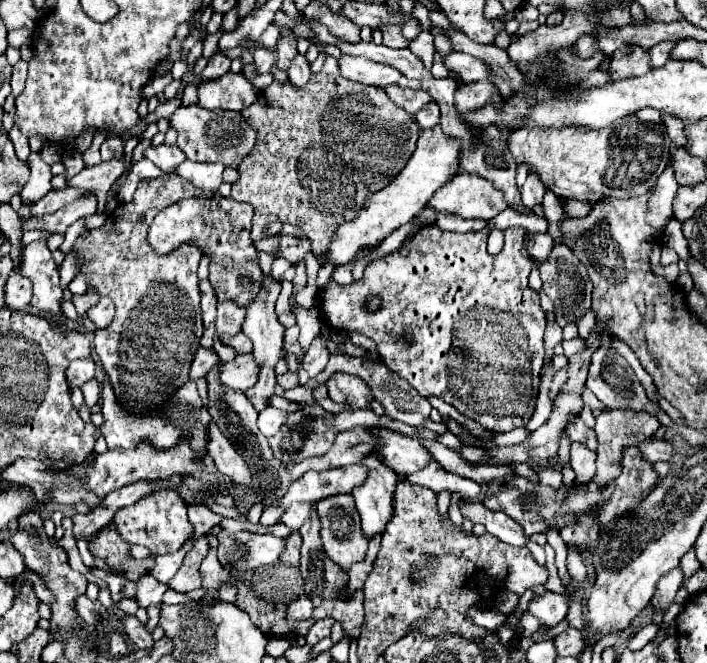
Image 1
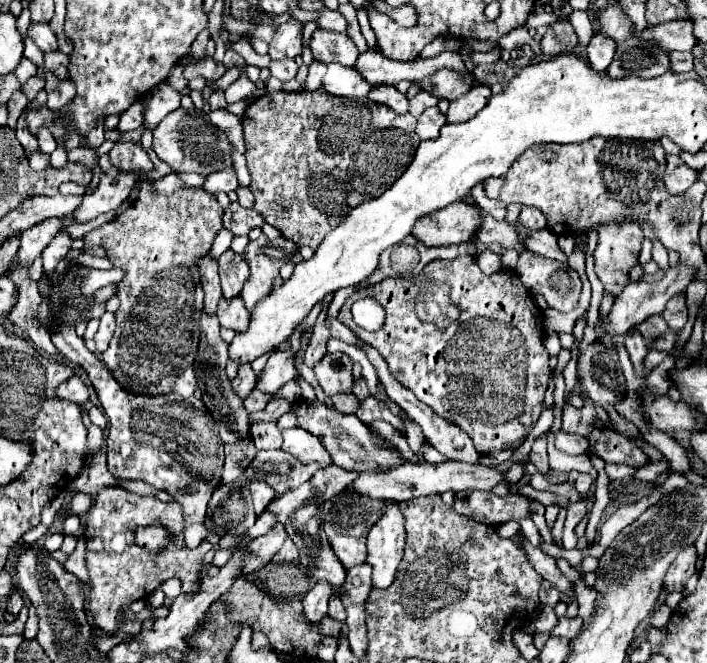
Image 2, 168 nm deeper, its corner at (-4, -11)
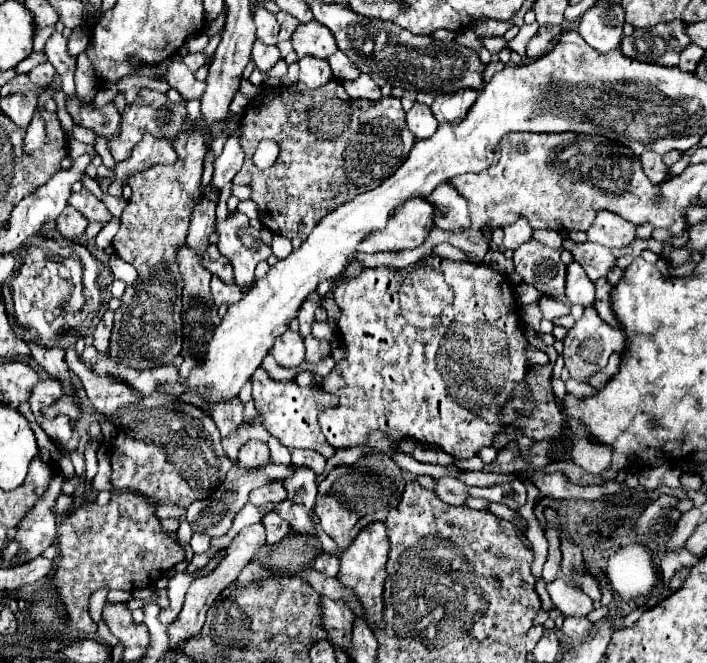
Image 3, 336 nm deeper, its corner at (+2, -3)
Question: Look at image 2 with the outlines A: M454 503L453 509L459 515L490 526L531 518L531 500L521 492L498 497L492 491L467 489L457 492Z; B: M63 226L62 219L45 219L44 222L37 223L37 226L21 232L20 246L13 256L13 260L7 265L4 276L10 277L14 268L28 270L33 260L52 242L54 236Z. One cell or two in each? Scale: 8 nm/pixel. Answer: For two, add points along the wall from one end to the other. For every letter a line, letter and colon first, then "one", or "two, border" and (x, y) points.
A: one
B: one

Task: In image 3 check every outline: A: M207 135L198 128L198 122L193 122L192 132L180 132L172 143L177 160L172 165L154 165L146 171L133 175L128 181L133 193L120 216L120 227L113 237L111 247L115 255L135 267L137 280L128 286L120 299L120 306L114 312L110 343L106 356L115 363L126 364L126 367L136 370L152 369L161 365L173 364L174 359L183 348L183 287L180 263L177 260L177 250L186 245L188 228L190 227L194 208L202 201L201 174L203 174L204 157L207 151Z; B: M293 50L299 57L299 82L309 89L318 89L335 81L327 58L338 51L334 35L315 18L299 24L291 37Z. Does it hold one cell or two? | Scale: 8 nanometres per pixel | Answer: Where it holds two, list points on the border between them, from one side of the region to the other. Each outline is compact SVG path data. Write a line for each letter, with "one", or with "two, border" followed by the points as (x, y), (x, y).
A: one
B: two, border (299, 59), (304, 57), (326, 59)

